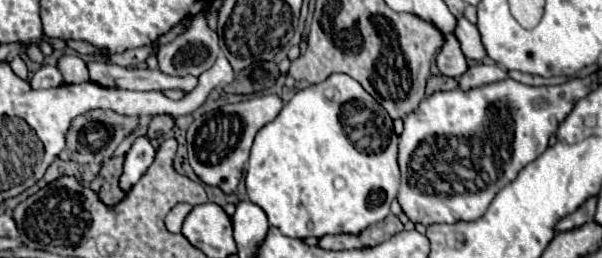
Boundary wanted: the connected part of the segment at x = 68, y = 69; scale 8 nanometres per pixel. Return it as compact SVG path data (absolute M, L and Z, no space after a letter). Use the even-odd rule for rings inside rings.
M62 55L58 59L58 69L66 83L86 83L88 81L86 63L76 55Z

